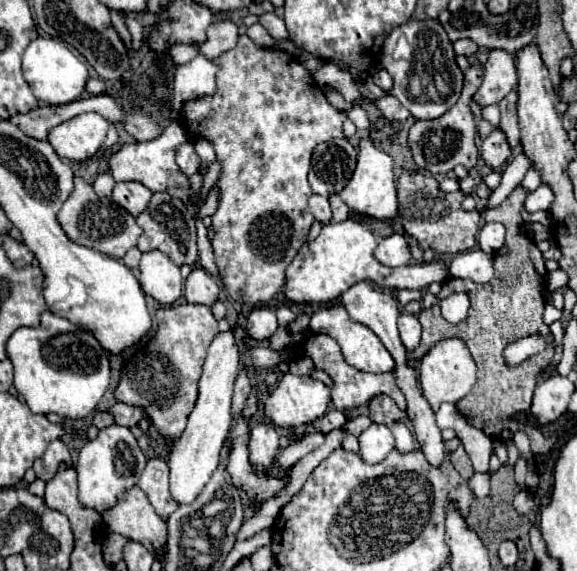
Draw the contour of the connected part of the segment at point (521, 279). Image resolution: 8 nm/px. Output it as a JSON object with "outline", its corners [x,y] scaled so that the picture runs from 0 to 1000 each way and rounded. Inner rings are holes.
{"outline":[[[896,326],[872,357],[865,357],[861,364],[847,364],[841,371],[844,385],[868,389],[879,399],[879,424],[854,452],[858,483],[844,497],[823,497],[820,490],[778,487],[768,497],[757,522],[768,525],[785,511],[806,511],[816,525],[813,553],[795,567],[782,567],[782,564],[771,564],[757,532],[747,539],[733,539],[726,550],[726,564],[733,571],[733,592],[730,592],[726,609],[705,616],[705,630],[709,634],[730,630],[757,599],[764,599],[771,592],[799,592],[809,602],[809,609],[827,637],[827,669],[823,669],[820,683],[806,697],[799,697],[799,704],[792,704],[795,722],[806,729],[806,736],[816,746],[841,753],[841,760],[847,760],[851,767],[865,767],[865,757],[858,757],[861,732],[893,739],[903,753],[913,757],[913,764],[920,771],[920,792],[929,797],[951,793],[965,772],[965,764],[945,764],[931,746],[896,736],[893,725],[913,722],[920,715],[927,676],[931,676],[938,655],[945,651],[945,644],[955,637],[962,613],[958,613],[958,606],[951,606],[951,613],[945,613],[945,616],[931,620],[931,627],[920,627],[917,634],[910,634],[910,641],[879,644],[872,637],[872,609],[882,599],[889,599],[889,592],[899,592],[903,585],[927,585],[927,581],[938,585],[938,578],[945,578],[945,585],[951,585],[951,592],[958,592],[951,581],[951,571],[941,567],[941,557],[938,557],[941,539],[945,539],[941,511],[945,511],[945,494],[948,494],[945,490],[945,483],[948,483],[945,455],[941,455],[941,445],[934,441],[934,434],[917,420],[917,413],[906,403],[910,385],[906,385],[903,371],[910,364],[913,343],[917,343],[917,336],[906,326]]]}

